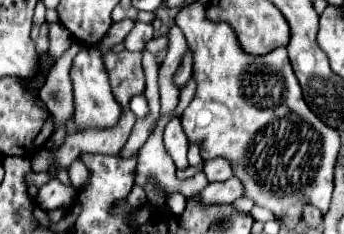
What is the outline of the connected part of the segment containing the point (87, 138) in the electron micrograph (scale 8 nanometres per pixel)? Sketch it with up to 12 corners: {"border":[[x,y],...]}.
{"border":[[124,111],[118,127],[66,135],[52,154],[44,149],[31,160],[46,172],[52,161],[68,168],[81,154],[119,155],[136,121]]}

